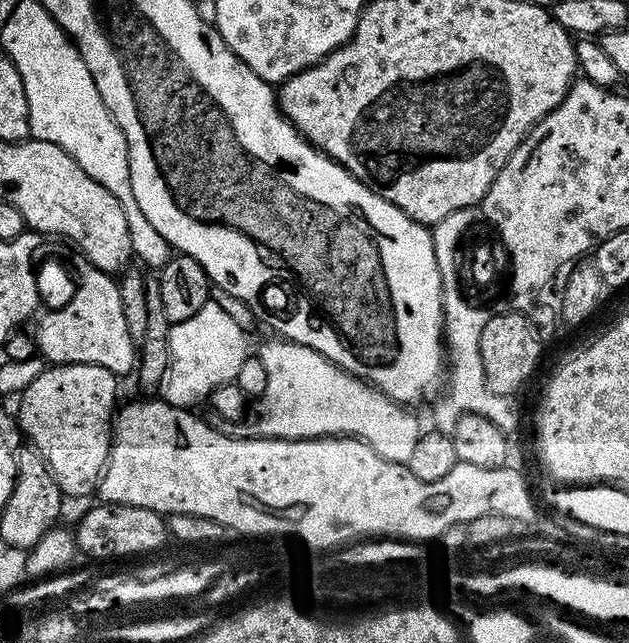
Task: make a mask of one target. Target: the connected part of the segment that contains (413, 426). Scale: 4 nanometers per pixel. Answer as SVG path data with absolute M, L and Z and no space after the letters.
M274 338L270 344L258 349L262 366L266 366L266 390L268 409L260 420L259 435L278 440L314 440L318 436L354 436L364 440L382 458L393 460L396 464L407 464L414 446L422 433L422 426L411 416L403 404L391 400L385 392L379 392L371 384L344 372L332 364L322 354L310 350L310 346L285 342Z

